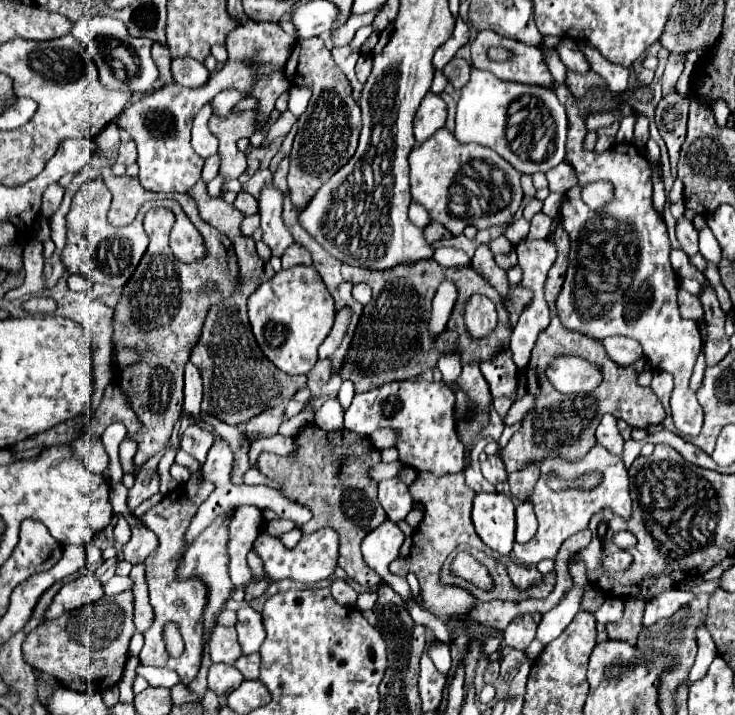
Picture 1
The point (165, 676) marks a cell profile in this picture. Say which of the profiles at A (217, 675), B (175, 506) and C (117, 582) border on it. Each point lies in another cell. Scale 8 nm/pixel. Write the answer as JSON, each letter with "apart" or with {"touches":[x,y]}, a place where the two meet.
{"A":"apart","B":{"touches":[164,667]},"C":"apart"}

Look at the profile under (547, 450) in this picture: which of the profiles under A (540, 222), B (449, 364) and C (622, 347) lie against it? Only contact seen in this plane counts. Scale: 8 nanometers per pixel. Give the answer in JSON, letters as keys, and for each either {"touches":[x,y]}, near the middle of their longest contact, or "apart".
{"A":{"touches":[549,230]},"B":"apart","C":{"touches":[614,361]}}

